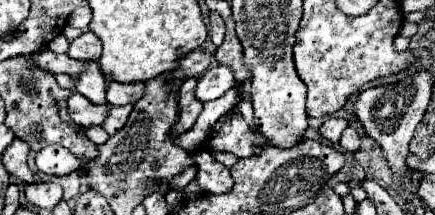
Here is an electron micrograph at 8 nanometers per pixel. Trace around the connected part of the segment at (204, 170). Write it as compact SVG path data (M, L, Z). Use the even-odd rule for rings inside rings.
M198 150L194 154L194 160L198 164L196 182L200 184L200 188L204 192L226 194L234 186L234 180L230 176L230 168L226 168L224 164L218 164L208 150Z

